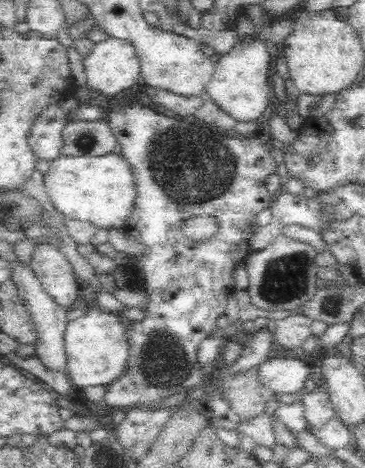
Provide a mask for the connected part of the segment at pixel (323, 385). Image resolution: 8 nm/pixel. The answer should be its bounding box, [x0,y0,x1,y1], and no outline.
[300,372,336,427]

